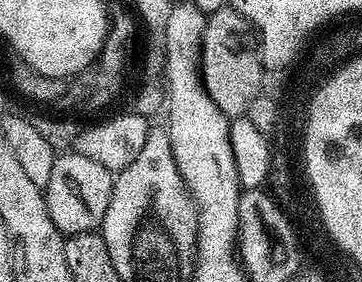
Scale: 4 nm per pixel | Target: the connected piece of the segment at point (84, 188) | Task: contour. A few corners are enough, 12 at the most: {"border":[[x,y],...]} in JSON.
{"border":[[71,151],[42,187],[65,235],[99,230],[111,171]]}

